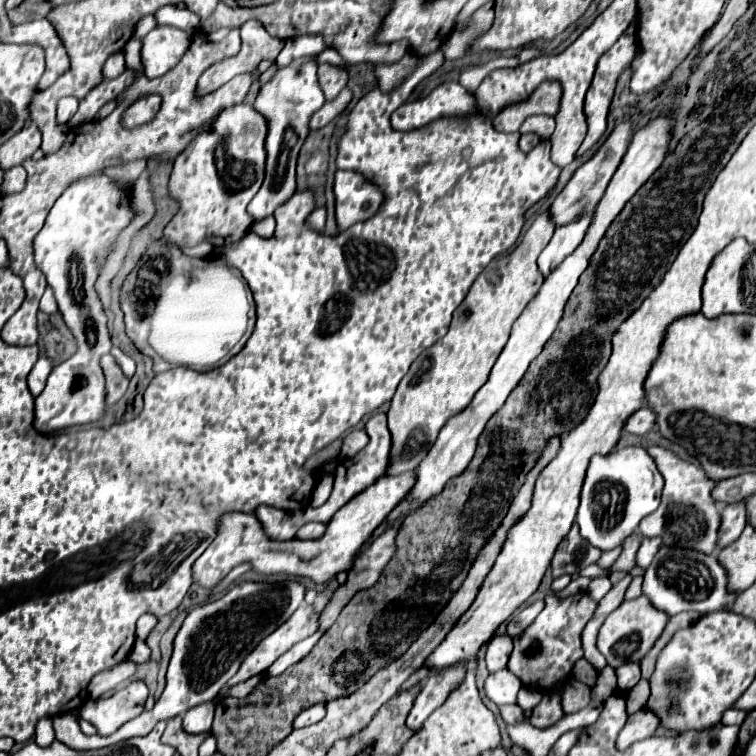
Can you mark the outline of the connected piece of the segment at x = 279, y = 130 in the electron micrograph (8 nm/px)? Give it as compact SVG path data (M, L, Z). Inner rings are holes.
M298 58L288 66L278 66L276 74L260 86L258 98L254 102L256 110L268 118L268 138L266 138L266 178L258 194L248 204L248 214L258 222L270 216L278 206L282 206L296 192L296 160L304 140L310 134L310 118L324 104L324 94L320 92L316 78L316 58Z

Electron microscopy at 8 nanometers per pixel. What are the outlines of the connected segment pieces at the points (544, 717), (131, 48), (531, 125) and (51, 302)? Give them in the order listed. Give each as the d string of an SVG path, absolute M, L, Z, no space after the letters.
M544 694L542 702L532 710L532 716L528 718L528 722L536 728L548 728L556 724L564 716L560 700L559 694Z
M130 40L124 50L126 50L124 58L126 58L128 68L140 68L140 66L142 66L142 64L140 64L140 42L138 42L138 40Z
M528 116L520 128L520 134L534 132L541 139L546 140L551 137L556 127L555 118L550 116Z
M50 286L46 288L46 292L44 292L42 300L40 300L40 310L42 310L44 314L48 314L48 316L52 316L52 314L58 312L58 304L56 304L56 300L54 300L54 294L52 294L52 288L50 288Z

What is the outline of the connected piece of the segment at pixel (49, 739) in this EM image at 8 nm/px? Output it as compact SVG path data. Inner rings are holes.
M42 718L42 720L36 724L34 742L36 742L36 744L52 744L52 742L54 742L54 730L52 730L52 724L46 722L46 718Z

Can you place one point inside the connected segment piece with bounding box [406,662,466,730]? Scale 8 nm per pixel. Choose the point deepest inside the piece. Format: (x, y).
(440, 683)

